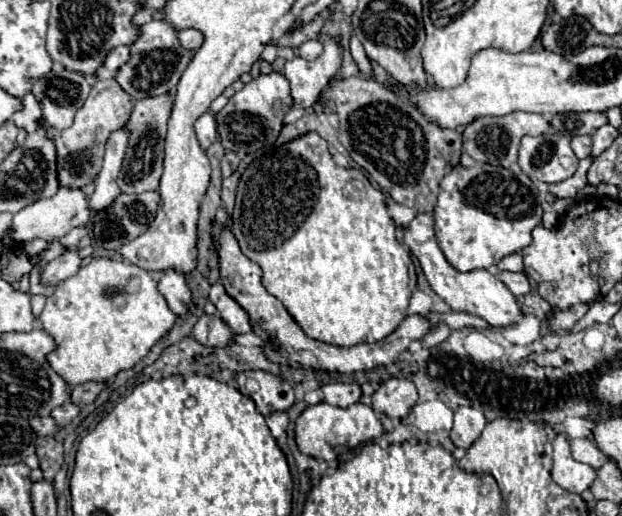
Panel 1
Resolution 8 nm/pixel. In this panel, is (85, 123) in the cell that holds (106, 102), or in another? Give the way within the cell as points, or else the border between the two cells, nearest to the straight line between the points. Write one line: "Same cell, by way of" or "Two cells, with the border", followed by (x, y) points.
Same cell, by way of (96, 111)

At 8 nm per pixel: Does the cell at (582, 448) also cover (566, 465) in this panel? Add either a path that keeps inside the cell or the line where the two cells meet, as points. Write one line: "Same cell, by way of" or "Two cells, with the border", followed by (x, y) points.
Two cells, with the border (570, 440), (573, 459), (586, 463), (597, 470)

